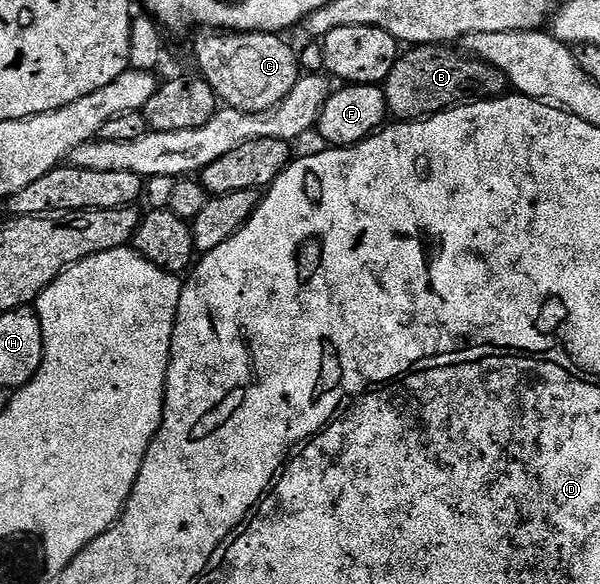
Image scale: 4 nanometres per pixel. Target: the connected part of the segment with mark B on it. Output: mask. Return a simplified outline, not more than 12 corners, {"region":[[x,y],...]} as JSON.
{"region":[[446,44],[399,56],[392,118],[423,121],[508,92],[500,69]]}

